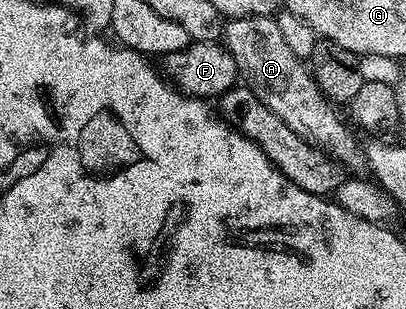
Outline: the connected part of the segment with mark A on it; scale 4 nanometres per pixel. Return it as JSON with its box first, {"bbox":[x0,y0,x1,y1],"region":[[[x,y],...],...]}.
{"bbox":[223,16,367,172],"region":[[[251,16],[230,19],[223,28],[223,42],[235,60],[242,83],[248,86],[251,92],[255,92],[258,100],[267,104],[267,108],[271,108],[271,112],[275,112],[275,116],[279,116],[279,120],[283,120],[283,124],[291,128],[291,132],[295,132],[317,150],[332,158],[346,171],[361,172],[359,170],[366,169],[367,163],[362,147],[359,142],[357,146],[356,140],[349,132],[350,127],[345,127],[337,119],[337,114],[333,111],[336,109],[317,87],[310,67],[297,58],[295,52],[291,52],[291,48],[287,48],[287,40],[283,40],[281,26],[274,17]]]}

